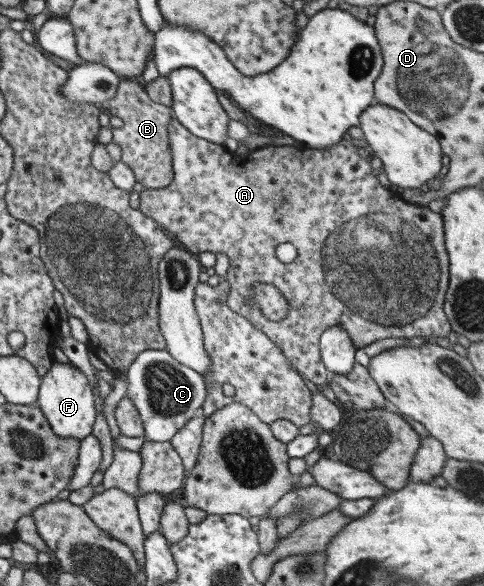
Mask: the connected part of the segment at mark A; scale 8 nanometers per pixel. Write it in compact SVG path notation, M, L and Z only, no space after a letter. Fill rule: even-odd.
M177 118L170 119L168 125L169 147L172 155L172 168L174 169L173 181L167 186L159 189L144 188L140 191L140 206L138 207L146 216L151 216L163 229L163 231L173 236L177 245L185 248L194 256L199 253L225 253L230 259L231 267L227 272L227 281L229 282L229 294L227 294L227 307L237 315L247 319L255 329L263 332L267 339L273 341L283 355L287 357L290 364L295 367L301 377L309 379L315 384L326 384L329 382L330 374L323 363L320 354L320 338L322 333L328 328L339 326L345 328L353 345L358 348L364 348L372 343L387 338L405 338L414 337L435 338L448 337L452 330L451 324L445 313L443 313L443 301L445 301L445 291L449 283L449 257L445 253L444 244L444 223L442 214L433 212L428 206L419 206L410 204L403 200L394 188L386 188L379 183L379 180L372 173L371 164L357 152L355 141L341 139L339 143L328 148L313 149L299 147L297 145L265 145L257 150L251 151L242 158L234 152L226 150L223 144L211 143L206 139L201 139L193 135ZM281 243L292 243L297 249L297 258L289 264L282 263L275 256L275 249ZM257 283L269 283L271 287L277 287L283 297L289 303L289 312L285 320L277 322L271 321L263 314L255 298L253 287ZM246 297L251 297L255 305L249 307Z

